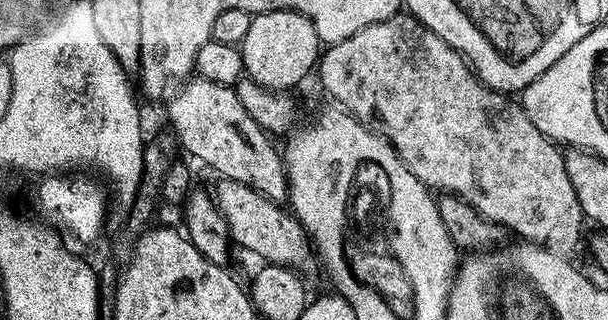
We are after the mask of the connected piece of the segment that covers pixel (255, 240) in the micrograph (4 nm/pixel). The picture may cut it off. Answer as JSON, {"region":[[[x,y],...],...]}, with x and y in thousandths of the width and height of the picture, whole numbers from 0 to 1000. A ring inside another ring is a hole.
{"region":[[[363,556],[359,572],[354,628],[377,703],[378,747],[388,766],[391,756],[400,778],[436,806],[429,813],[438,822],[480,831],[490,850],[500,847],[500,831],[508,819],[508,794],[512,806],[512,759],[487,678],[467,641],[447,631],[406,575],[393,575],[378,556]]]}

